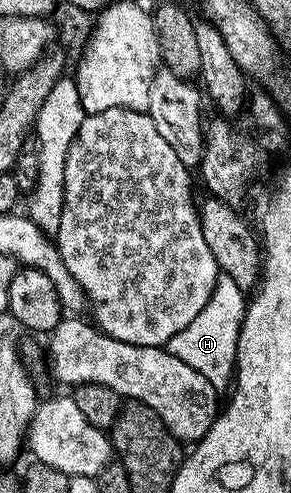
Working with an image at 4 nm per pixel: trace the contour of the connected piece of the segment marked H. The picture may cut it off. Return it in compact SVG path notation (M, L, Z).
M219 275L216 286L212 290L212 298L208 298L208 306L180 330L165 345L167 352L171 352L180 362L188 362L192 370L204 374L208 382L212 382L215 388L225 389L226 383L231 383L232 377L236 372L236 361L238 358L238 335L242 319L246 313L247 297L236 282L232 282L230 276Z

